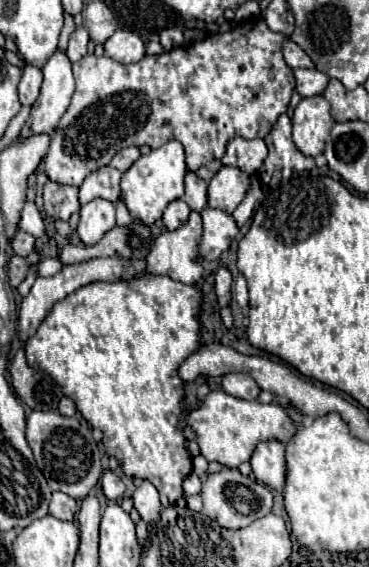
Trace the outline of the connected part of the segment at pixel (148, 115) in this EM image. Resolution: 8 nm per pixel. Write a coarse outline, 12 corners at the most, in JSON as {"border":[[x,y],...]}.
{"border":[[259,18],[135,64],[87,54],[45,172],[183,144],[197,172],[295,88]]}

